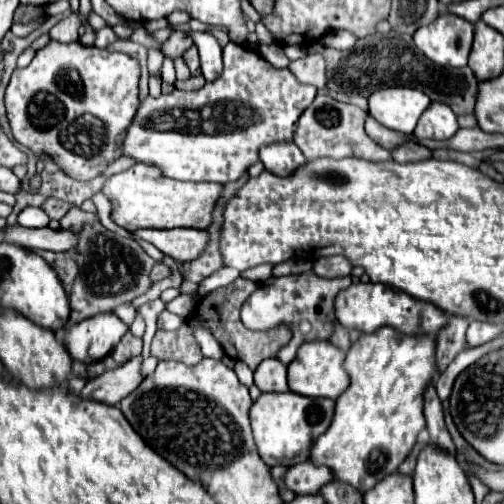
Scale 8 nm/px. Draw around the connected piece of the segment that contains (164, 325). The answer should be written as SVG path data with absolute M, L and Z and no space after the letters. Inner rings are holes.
M163 310L157 318L157 328L159 330L177 330L183 324L183 318L177 314L171 314L167 310Z

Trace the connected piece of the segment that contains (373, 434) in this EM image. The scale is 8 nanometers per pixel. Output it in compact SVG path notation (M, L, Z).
M383 326L371 334L363 334L355 344L351 344L343 368L349 372L351 384L337 398L335 418L329 430L313 444L311 462L329 466L335 472L335 478L367 492L377 480L399 468L399 464L413 450L419 432L425 428L423 394L437 374L435 340L431 336L407 336L391 326Z

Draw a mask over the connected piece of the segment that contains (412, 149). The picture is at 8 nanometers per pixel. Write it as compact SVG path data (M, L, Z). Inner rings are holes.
M407 142L407 144L399 146L391 154L393 154L393 160L397 160L397 162L419 162L419 160L431 158L431 150L429 148L413 144L413 142Z

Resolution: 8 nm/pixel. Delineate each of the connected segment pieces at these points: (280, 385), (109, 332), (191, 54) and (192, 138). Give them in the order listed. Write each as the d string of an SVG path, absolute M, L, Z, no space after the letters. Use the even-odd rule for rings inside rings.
M277 358L263 360L255 370L255 386L261 392L287 392L287 366Z
M97 314L65 330L65 348L73 360L93 364L111 354L129 328L113 314Z
M191 46L191 48L183 54L183 60L185 60L185 64L189 66L189 70L191 70L193 76L201 74L201 70L199 70L199 54L197 54L197 48L195 48L195 46Z
M229 42L223 48L223 64L223 74L215 82L207 82L197 92L173 90L171 94L163 94L159 98L149 96L145 102L141 102L137 116L123 140L123 154L133 156L137 162L153 164L161 168L165 176L175 180L225 184L239 180L251 164L259 162L259 150L263 146L275 142L293 142L297 120L313 102L317 90L307 84L299 84L299 80L295 80L287 68L273 68L263 56L243 44Z

